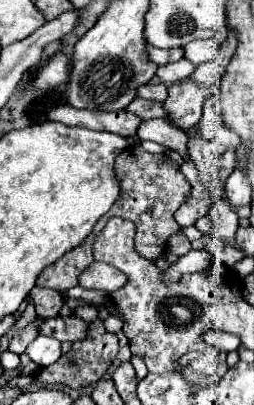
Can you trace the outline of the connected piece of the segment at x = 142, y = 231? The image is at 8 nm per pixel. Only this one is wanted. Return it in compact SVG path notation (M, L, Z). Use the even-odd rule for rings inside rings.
M126 149L116 159L116 175L122 181L122 193L116 205L104 215L106 221L114 215L130 219L136 225L136 251L156 261L166 253L168 239L180 231L174 213L190 197L190 183L180 167L162 155L148 155L142 149Z

